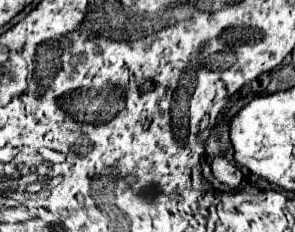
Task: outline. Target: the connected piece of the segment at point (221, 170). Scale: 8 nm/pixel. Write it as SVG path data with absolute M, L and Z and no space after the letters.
M215 157L211 161L211 171L223 185L227 185L231 189L237 189L241 185L241 181L243 181L241 169L235 163L227 161L225 157Z

